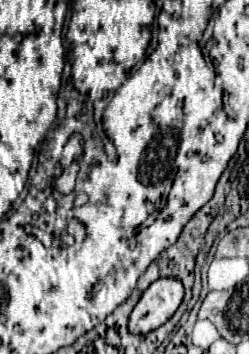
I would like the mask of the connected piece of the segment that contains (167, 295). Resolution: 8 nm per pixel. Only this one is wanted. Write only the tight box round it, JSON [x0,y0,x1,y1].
[129,279,182,335]

